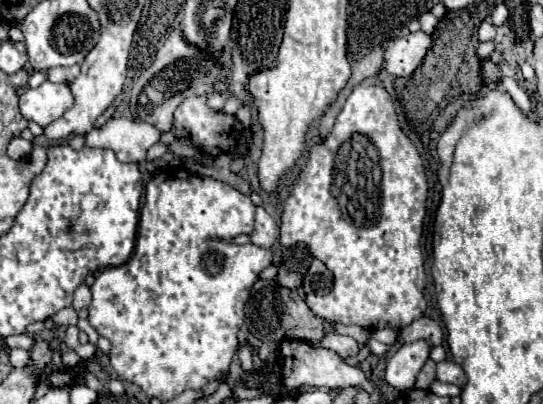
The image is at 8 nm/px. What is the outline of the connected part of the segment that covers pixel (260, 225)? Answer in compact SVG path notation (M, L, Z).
M259 206L255 212L254 231L250 235L234 238L235 244L251 242L258 247L272 247L279 237L279 226L267 211Z

